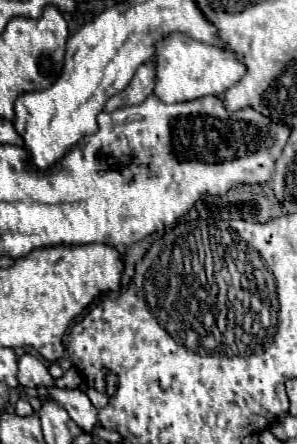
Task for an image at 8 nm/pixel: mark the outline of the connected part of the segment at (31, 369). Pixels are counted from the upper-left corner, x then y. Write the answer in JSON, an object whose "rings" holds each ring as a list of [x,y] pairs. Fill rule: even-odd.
{"rings":[[[23,354],[19,358],[19,384],[23,386],[53,386],[53,378],[47,372],[47,366],[33,354]]]}

